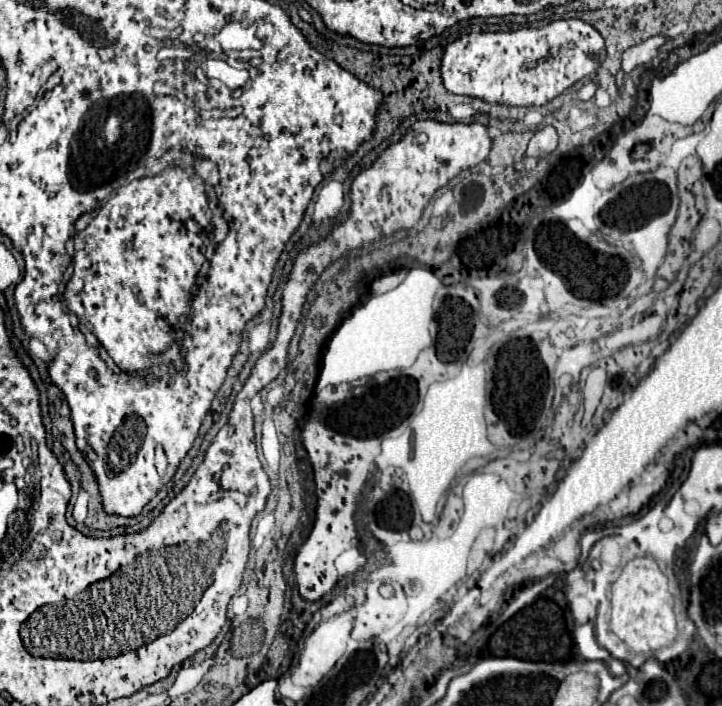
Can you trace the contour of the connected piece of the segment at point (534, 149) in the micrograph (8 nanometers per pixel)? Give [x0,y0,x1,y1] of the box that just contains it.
[525,126,558,158]

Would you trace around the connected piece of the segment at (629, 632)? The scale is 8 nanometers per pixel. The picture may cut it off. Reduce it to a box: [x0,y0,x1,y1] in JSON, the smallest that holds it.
[612,557,676,653]

